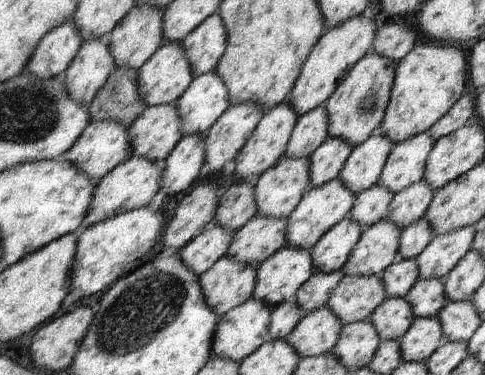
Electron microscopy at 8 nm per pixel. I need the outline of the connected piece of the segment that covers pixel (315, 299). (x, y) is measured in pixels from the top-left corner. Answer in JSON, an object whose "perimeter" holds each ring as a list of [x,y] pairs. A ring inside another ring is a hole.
{"perimeter":[[[342,269],[334,273],[314,272],[312,277],[300,286],[293,302],[298,302],[300,310],[304,310],[308,314],[315,312],[321,307],[326,307],[332,292],[339,286],[345,275]],[[300,298],[306,298],[310,306],[308,304],[300,304]]]}

